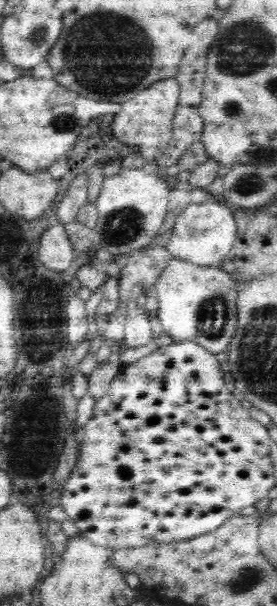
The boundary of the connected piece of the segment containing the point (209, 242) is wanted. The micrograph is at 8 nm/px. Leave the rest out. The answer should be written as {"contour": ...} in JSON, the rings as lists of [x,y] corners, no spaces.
{"contour":[[[213,199],[204,203],[190,203],[178,215],[171,230],[167,249],[174,259],[182,259],[198,266],[218,267],[220,261],[234,248],[237,240],[237,224],[234,212]]]}

